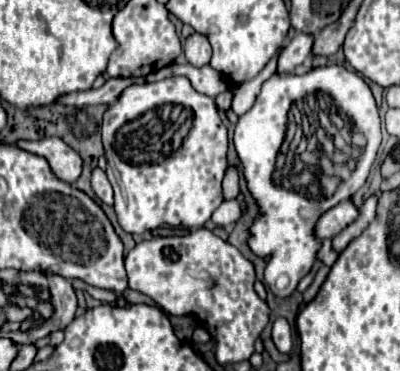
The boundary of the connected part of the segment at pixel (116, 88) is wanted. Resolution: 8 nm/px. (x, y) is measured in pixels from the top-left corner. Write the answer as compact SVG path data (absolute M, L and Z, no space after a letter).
M107 78L107 82L95 90L85 90L85 92L75 92L75 94L61 94L57 98L57 104L73 104L73 106L87 106L87 104L111 104L115 98L123 92L133 82L145 82L145 78Z

